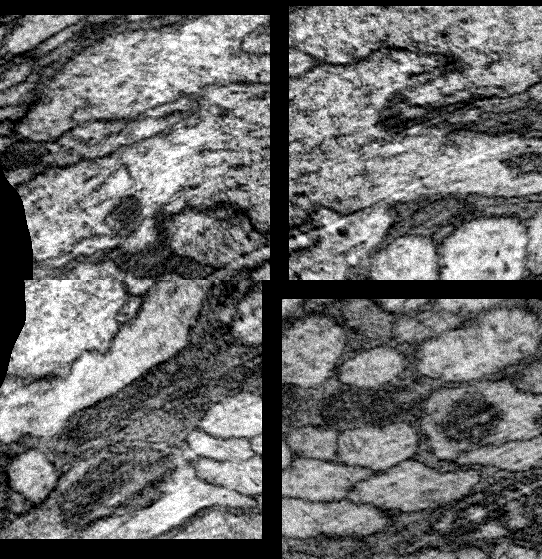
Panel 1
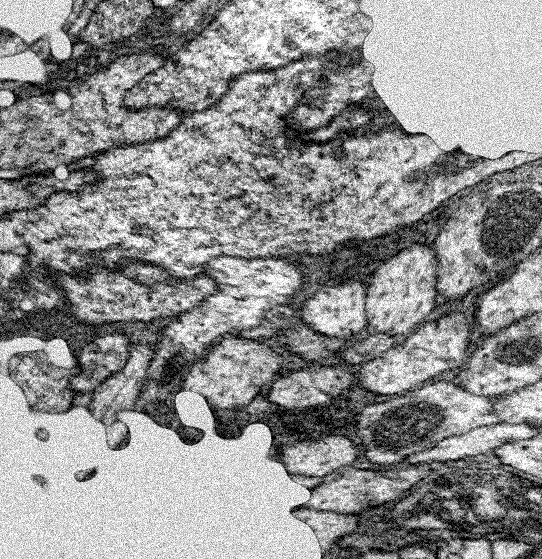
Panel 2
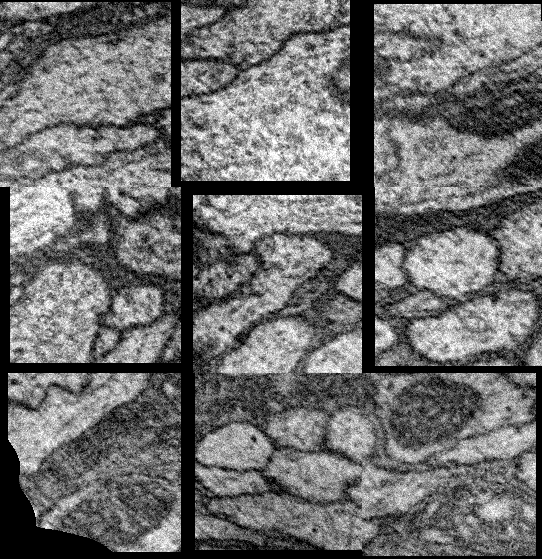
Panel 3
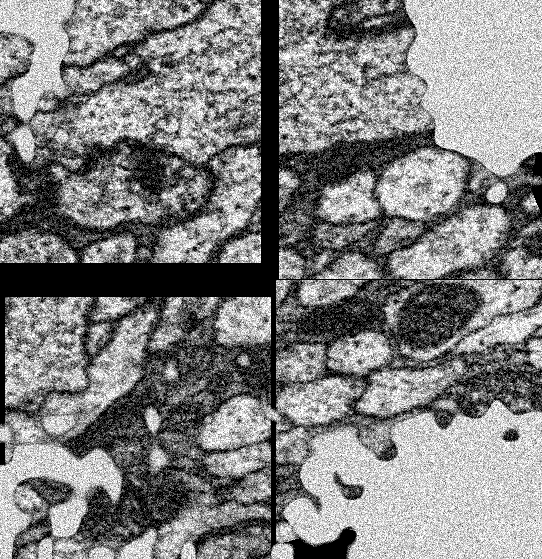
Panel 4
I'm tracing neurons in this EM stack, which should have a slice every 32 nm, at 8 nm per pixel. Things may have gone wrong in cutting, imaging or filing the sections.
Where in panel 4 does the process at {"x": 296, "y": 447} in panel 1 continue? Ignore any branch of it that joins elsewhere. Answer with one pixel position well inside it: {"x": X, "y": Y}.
{"x": 297, "y": 364}

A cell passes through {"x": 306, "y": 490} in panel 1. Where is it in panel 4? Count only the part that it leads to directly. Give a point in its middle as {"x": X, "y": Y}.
{"x": 323, "y": 402}

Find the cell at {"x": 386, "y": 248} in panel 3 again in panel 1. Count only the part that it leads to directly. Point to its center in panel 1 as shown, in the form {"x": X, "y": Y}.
{"x": 408, "y": 268}

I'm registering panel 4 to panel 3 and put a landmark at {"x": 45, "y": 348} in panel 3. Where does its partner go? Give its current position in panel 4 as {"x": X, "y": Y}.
{"x": 33, "y": 361}

